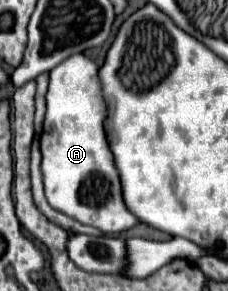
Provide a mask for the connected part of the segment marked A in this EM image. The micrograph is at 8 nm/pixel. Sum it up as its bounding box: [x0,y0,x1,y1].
[41,54,137,234]

